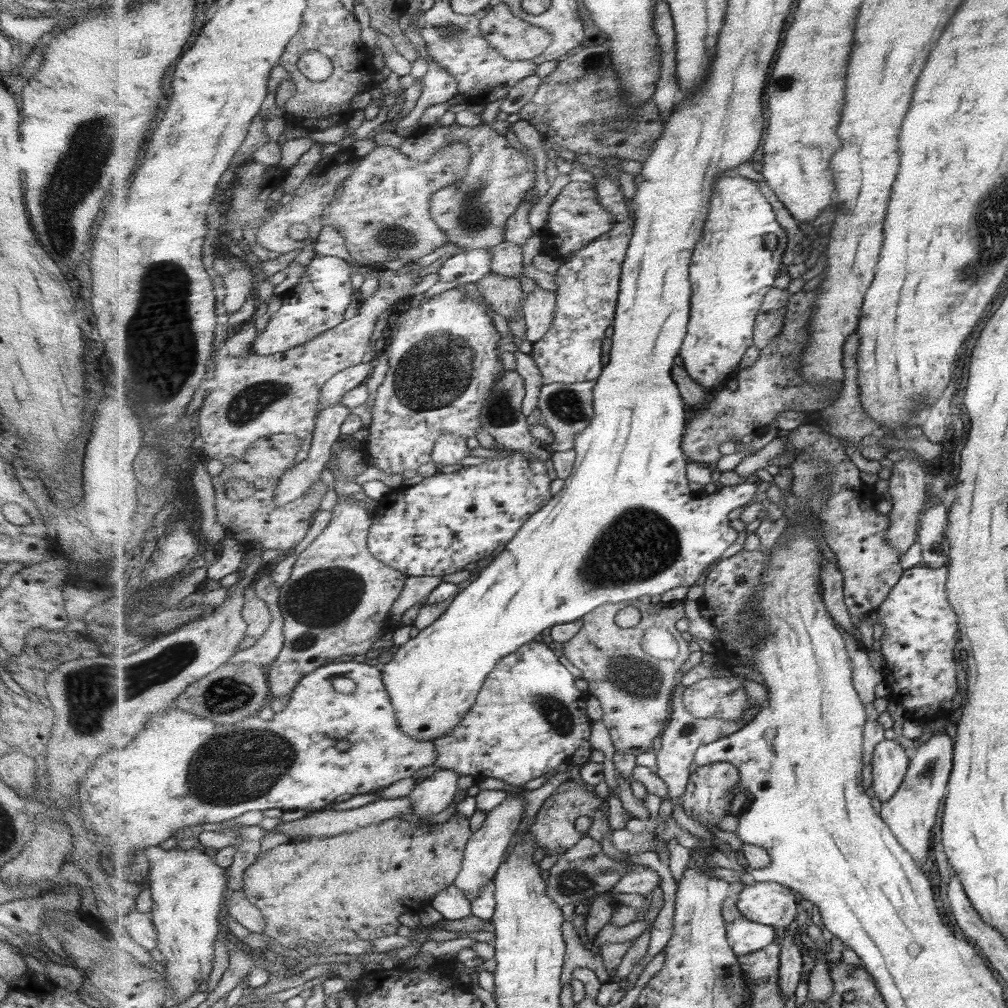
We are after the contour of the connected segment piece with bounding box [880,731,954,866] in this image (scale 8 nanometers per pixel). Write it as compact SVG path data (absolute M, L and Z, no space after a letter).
M946 733L933 735L912 753L906 779L893 799L881 804L880 815L890 825L899 843L907 849L918 864L927 862L931 850L931 836L937 824L941 804L948 794L950 776L954 770L953 738Z

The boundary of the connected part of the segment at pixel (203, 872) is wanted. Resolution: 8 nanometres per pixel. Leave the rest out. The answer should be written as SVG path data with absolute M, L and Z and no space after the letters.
M159 847L146 848L150 858L151 871L149 888L153 891L153 910L150 912L158 932L158 950L166 960L166 973L163 977L168 982L172 993L164 1006L175 1006L199 992L199 984L211 976L215 960L216 943L220 936L224 896L228 889L228 868L218 866L211 851L200 849L169 849Z

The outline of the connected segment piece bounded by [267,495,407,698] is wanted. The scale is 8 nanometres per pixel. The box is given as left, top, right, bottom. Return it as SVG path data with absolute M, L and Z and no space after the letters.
M349 496L338 497L339 503L331 510L333 517L329 525L297 558L292 575L280 588L285 646L277 660L267 668L271 695L275 697L289 698L304 676L333 662L335 658L345 654L367 654L381 638L379 632L389 628L391 609L405 589L407 575L398 569L391 569L370 552L368 536L374 522L373 514L355 505L357 500L351 500Z

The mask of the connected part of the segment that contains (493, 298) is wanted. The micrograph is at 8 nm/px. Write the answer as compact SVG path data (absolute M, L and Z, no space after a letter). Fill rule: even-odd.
M490 273L477 282L486 302L496 313L509 322L514 316L524 314L524 302L527 294L521 290L517 277ZM523 306L523 311L522 311Z

